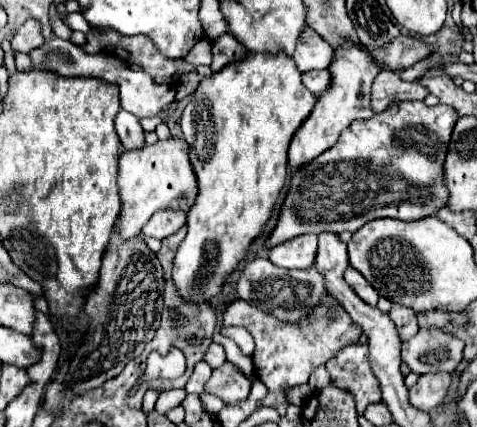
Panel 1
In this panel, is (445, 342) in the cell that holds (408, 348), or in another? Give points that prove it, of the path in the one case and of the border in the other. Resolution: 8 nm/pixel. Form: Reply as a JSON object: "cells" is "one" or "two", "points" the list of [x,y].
{"cells":"one","points":[[427,348]]}

